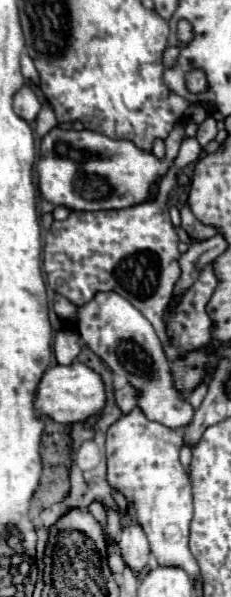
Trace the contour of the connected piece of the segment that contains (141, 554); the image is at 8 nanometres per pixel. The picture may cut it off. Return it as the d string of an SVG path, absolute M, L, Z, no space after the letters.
M131 522L129 526L123 528L123 532L119 536L119 548L121 548L123 560L135 572L141 572L145 568L147 558L149 558L149 540L139 524Z

